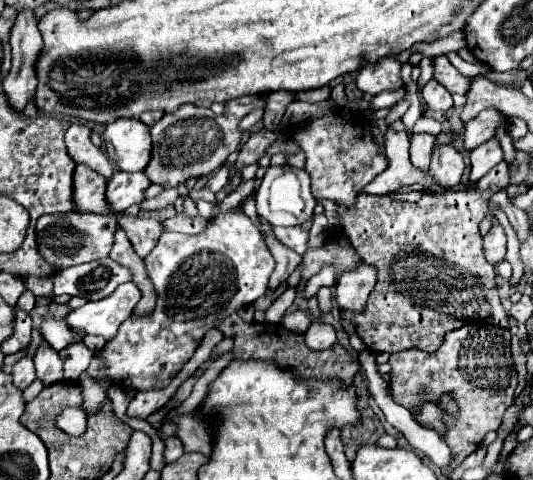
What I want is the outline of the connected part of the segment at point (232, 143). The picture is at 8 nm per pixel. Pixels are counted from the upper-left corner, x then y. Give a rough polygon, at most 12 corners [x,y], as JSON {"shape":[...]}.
{"shape":[[262,96],[224,114],[184,104],[150,128],[152,184],[206,178],[240,146],[240,120]]}

